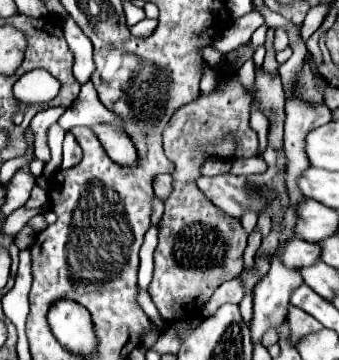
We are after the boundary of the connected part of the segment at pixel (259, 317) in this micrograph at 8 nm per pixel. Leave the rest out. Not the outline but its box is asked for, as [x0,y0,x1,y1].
[251,252,303,342]

